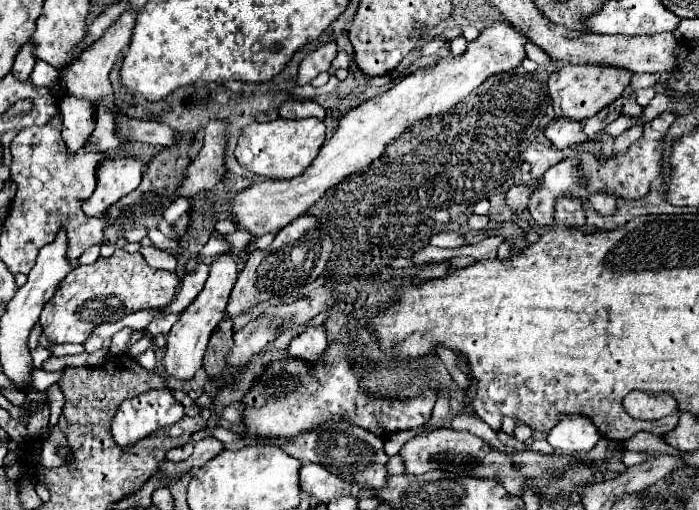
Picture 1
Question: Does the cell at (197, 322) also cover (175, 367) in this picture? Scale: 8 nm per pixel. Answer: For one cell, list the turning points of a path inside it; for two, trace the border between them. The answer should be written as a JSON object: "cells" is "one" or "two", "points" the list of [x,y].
{"cells":"one","points":[[182,345]]}

